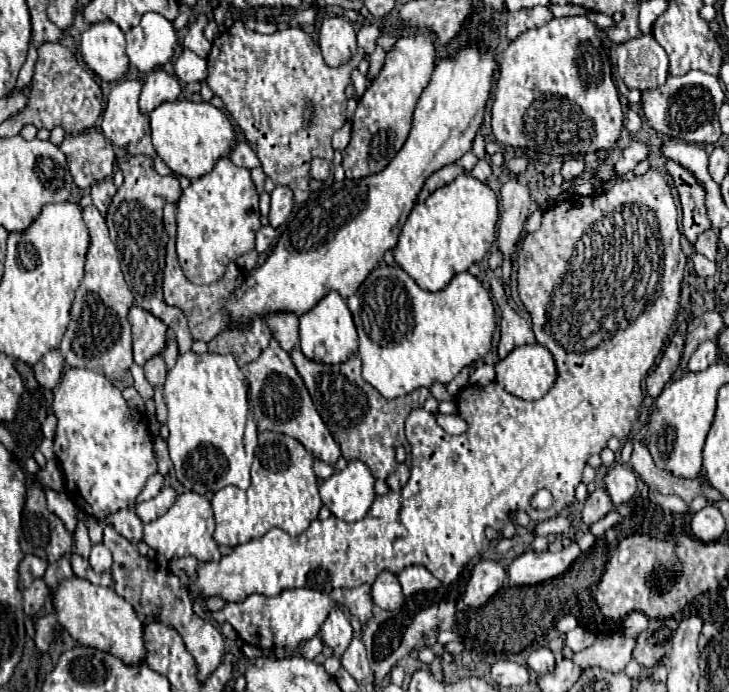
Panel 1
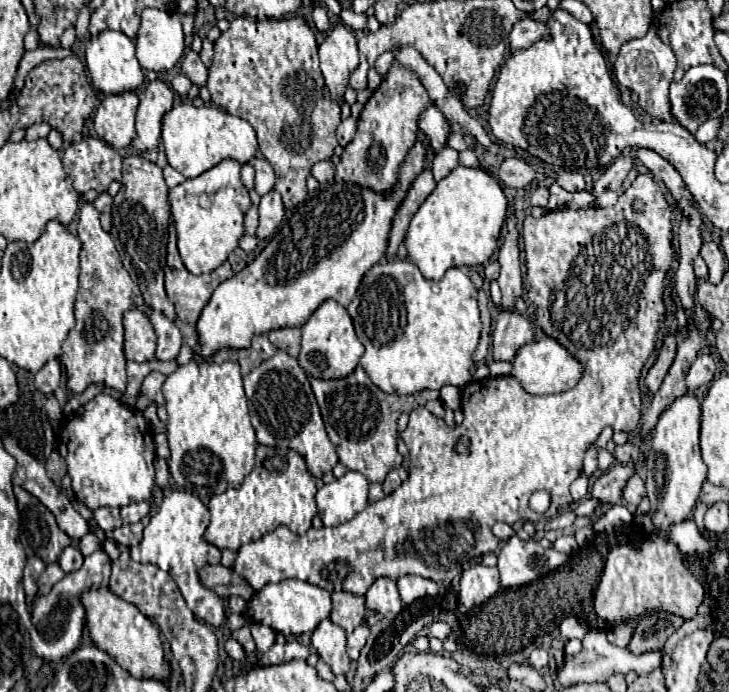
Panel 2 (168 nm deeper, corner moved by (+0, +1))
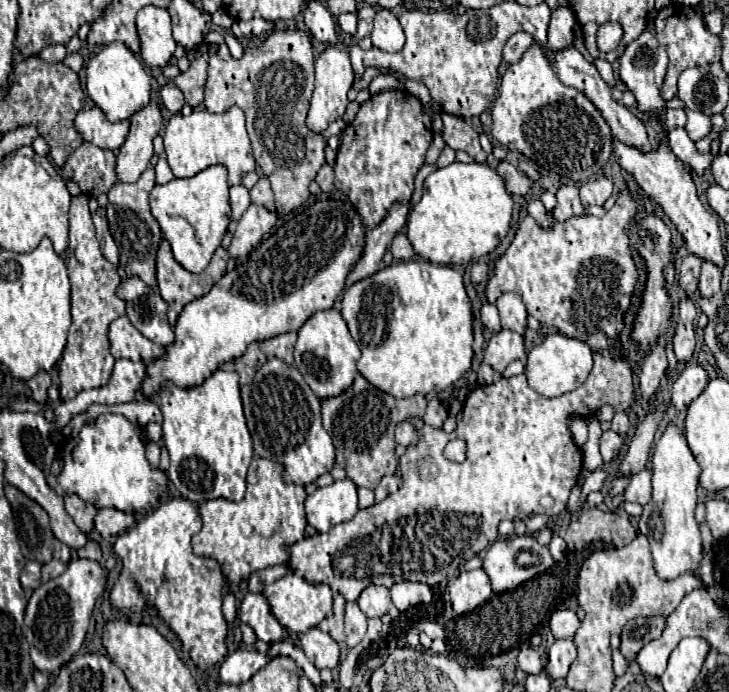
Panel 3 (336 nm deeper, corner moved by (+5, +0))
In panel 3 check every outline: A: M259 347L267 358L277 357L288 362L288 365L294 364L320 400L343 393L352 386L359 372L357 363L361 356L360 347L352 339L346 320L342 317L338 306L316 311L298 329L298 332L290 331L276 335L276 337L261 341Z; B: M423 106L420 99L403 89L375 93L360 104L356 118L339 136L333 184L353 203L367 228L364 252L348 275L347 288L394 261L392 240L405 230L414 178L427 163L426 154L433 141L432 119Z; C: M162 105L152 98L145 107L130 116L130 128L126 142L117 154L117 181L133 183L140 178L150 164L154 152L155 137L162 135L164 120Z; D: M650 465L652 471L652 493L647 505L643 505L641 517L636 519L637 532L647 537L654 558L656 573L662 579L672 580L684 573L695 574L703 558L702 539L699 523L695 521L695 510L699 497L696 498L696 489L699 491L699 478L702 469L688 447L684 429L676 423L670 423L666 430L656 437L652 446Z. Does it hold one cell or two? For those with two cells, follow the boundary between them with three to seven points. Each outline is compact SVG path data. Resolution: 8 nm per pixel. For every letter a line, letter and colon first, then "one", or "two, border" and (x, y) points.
A: two, border (297, 332), (292, 351), (293, 363)
B: two, border (409, 202), (396, 201), (386, 211), (383, 219), (378, 224), (367, 228)
C: one
D: one

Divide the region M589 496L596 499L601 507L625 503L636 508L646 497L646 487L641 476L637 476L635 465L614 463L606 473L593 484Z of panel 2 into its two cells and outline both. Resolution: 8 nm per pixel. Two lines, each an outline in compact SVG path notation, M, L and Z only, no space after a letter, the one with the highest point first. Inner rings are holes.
M614 463L606 473L593 484L589 496L596 499L601 507L622 502L622 492L631 477L637 474L635 465Z
M641 476L631 477L630 480L627 482L623 492L622 492L622 502L631 508L636 508L641 499L646 497L646 487L644 487L644 482Z

